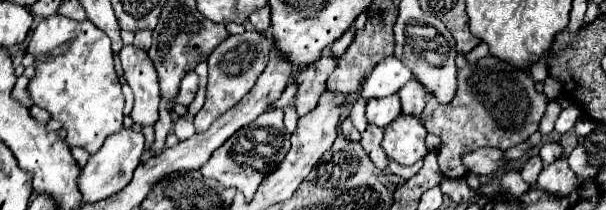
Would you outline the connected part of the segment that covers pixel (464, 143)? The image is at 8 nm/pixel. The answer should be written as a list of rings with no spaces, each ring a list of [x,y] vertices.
[[[464,54],[456,56],[458,66],[458,88],[448,104],[440,104],[436,96],[430,96],[420,116],[424,128],[442,138],[438,150],[438,164],[446,178],[462,178],[466,168],[460,164],[460,156],[474,146],[492,146],[498,150],[512,148],[526,142],[544,116],[548,98],[536,92],[534,80],[526,70],[520,70],[496,56],[468,62]]]

